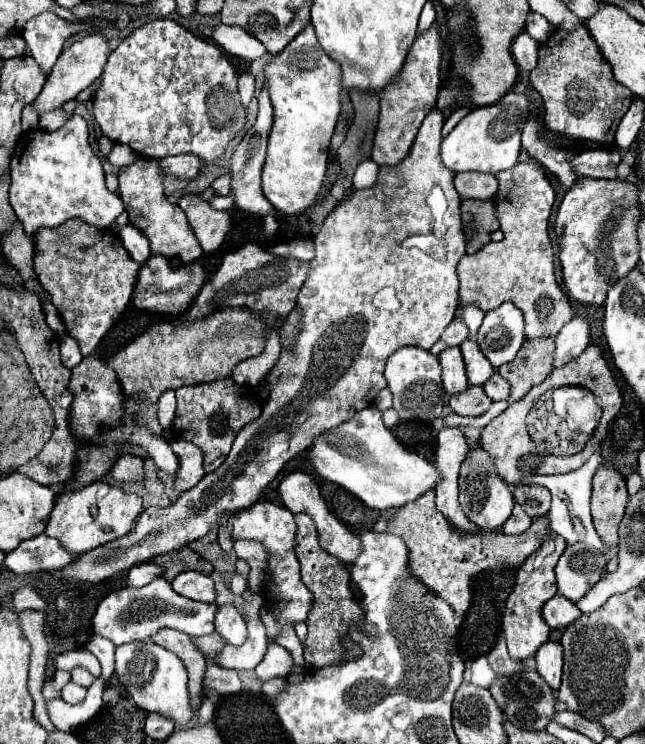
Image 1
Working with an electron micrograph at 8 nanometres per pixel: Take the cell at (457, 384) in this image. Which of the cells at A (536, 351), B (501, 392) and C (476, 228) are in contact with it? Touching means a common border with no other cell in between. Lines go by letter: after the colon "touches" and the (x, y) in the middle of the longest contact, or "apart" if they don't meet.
A: apart
B: apart
C: apart

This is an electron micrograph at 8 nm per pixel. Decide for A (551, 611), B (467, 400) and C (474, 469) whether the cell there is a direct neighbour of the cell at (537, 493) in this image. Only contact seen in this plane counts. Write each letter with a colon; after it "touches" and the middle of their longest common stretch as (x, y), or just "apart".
A: apart
B: apart
C: touches (513, 496)

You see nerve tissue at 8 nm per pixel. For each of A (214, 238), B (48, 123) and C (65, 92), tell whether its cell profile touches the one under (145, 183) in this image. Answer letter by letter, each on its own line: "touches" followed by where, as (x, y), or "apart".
A: touches (191, 228)
B: apart
C: apart

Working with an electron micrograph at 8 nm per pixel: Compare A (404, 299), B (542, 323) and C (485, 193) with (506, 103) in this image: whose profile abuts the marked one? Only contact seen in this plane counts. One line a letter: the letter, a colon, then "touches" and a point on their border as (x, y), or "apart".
A: touches (441, 160)
B: touches (507, 168)
C: touches (475, 171)

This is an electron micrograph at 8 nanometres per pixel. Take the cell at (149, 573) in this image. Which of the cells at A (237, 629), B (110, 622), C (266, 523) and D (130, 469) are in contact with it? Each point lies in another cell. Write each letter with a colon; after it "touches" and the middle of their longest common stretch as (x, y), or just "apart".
A: apart
B: touches (141, 586)
C: apart
D: apart

